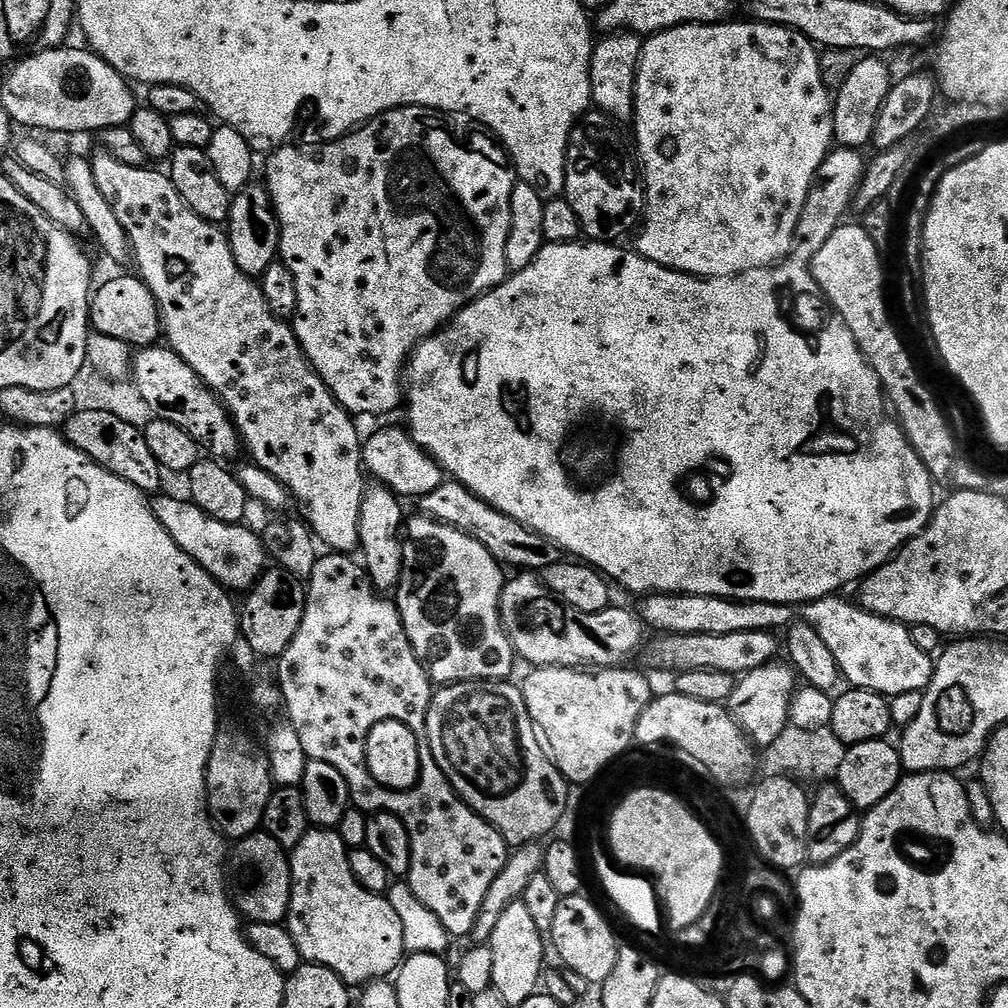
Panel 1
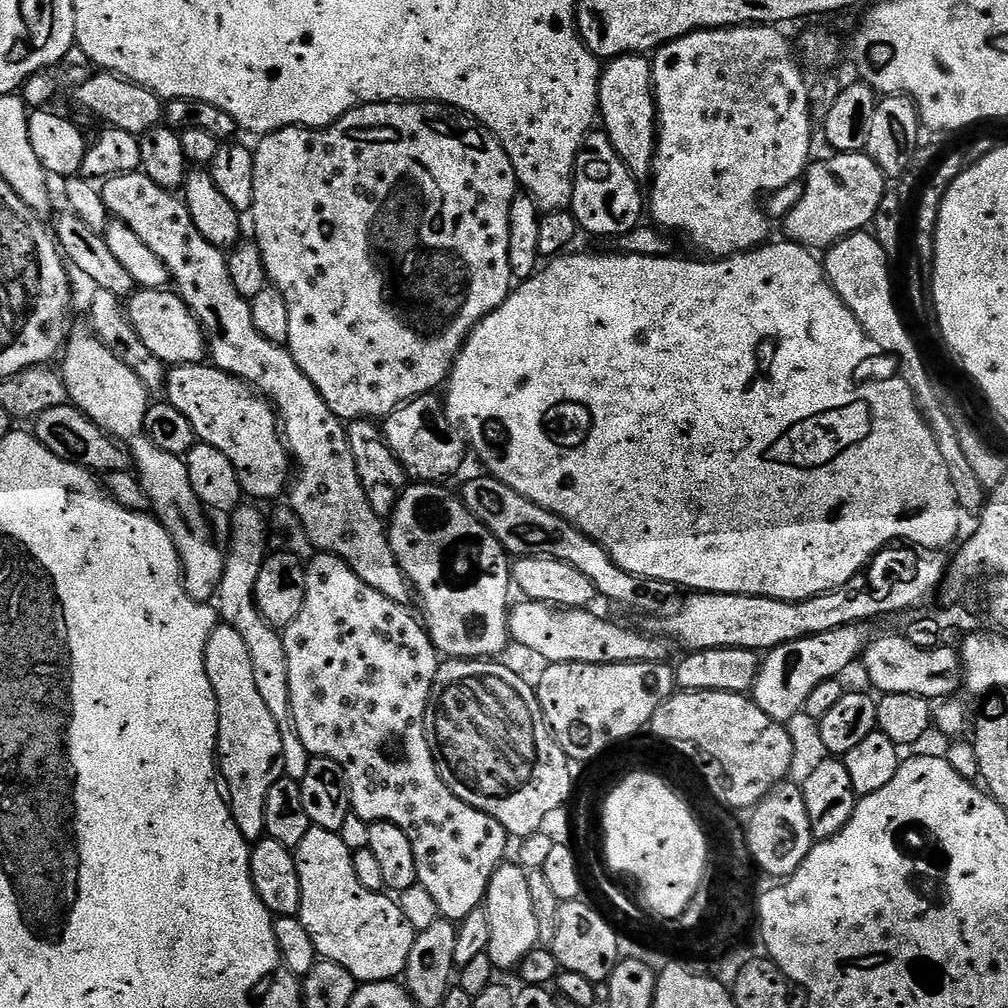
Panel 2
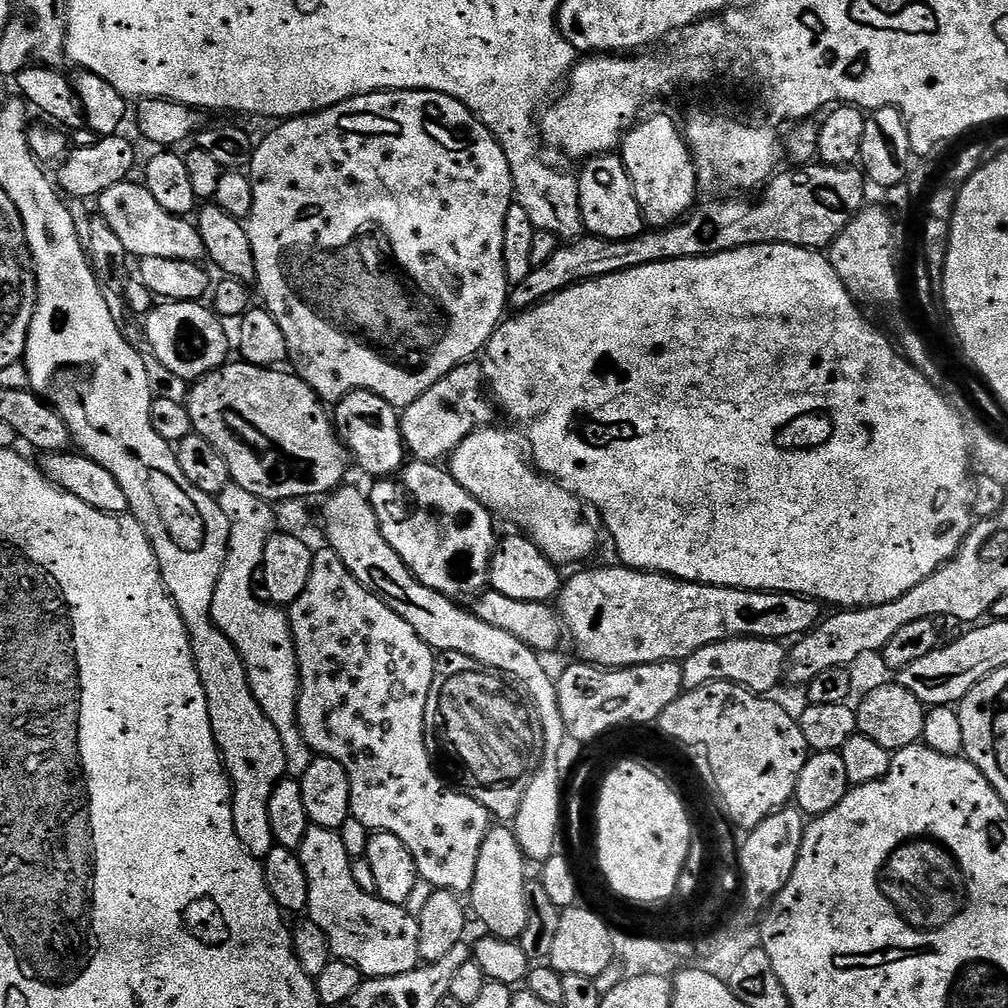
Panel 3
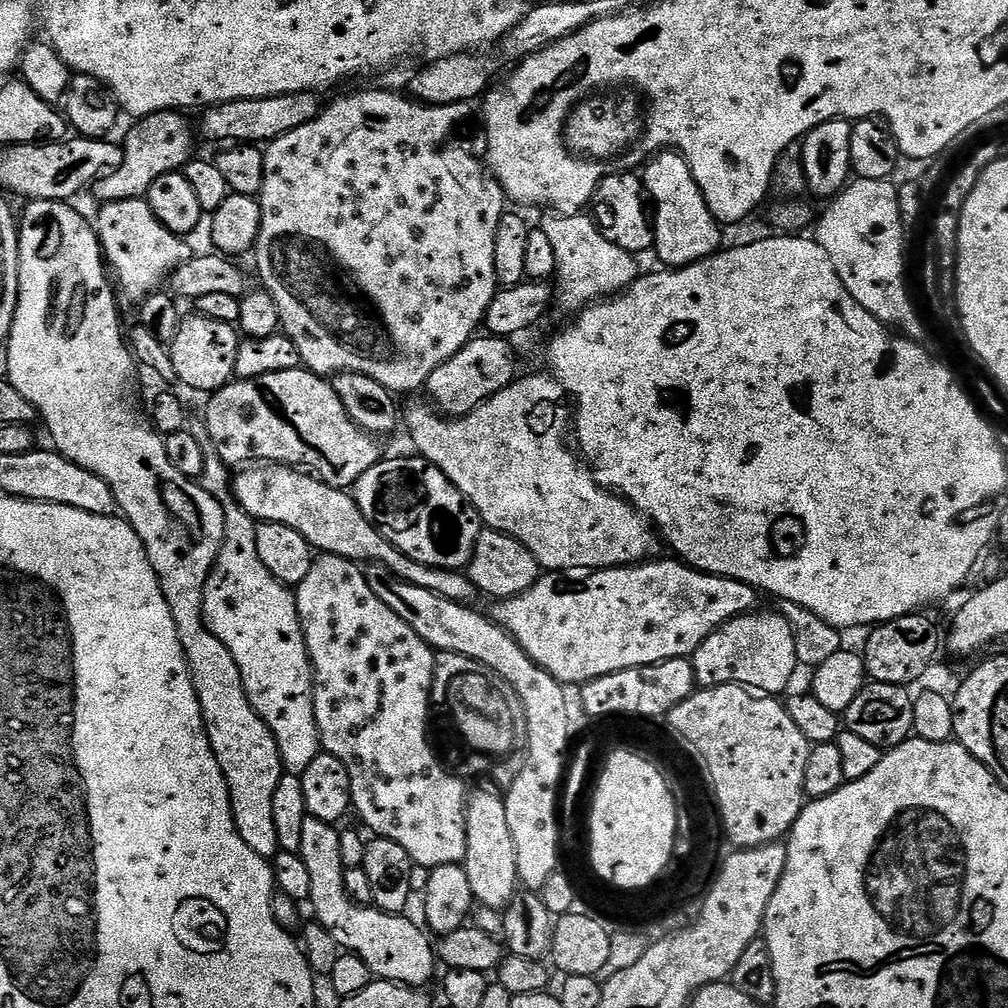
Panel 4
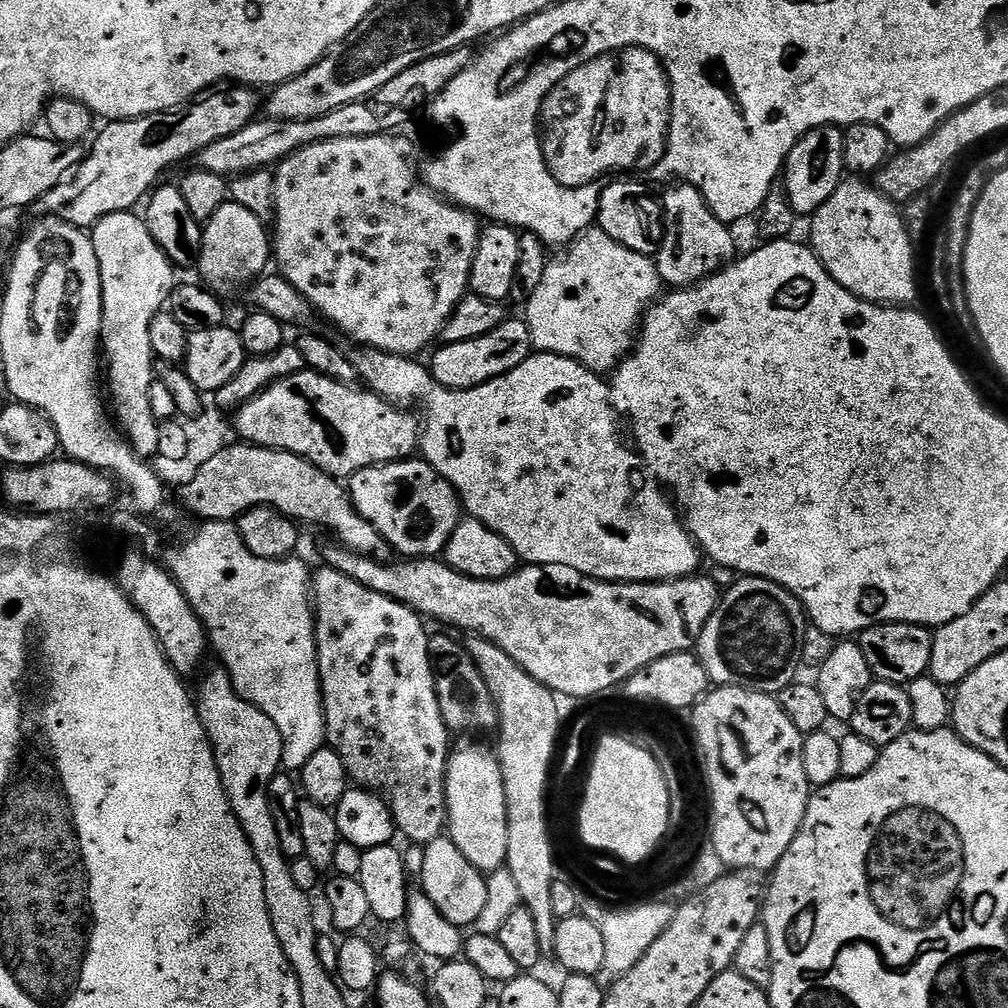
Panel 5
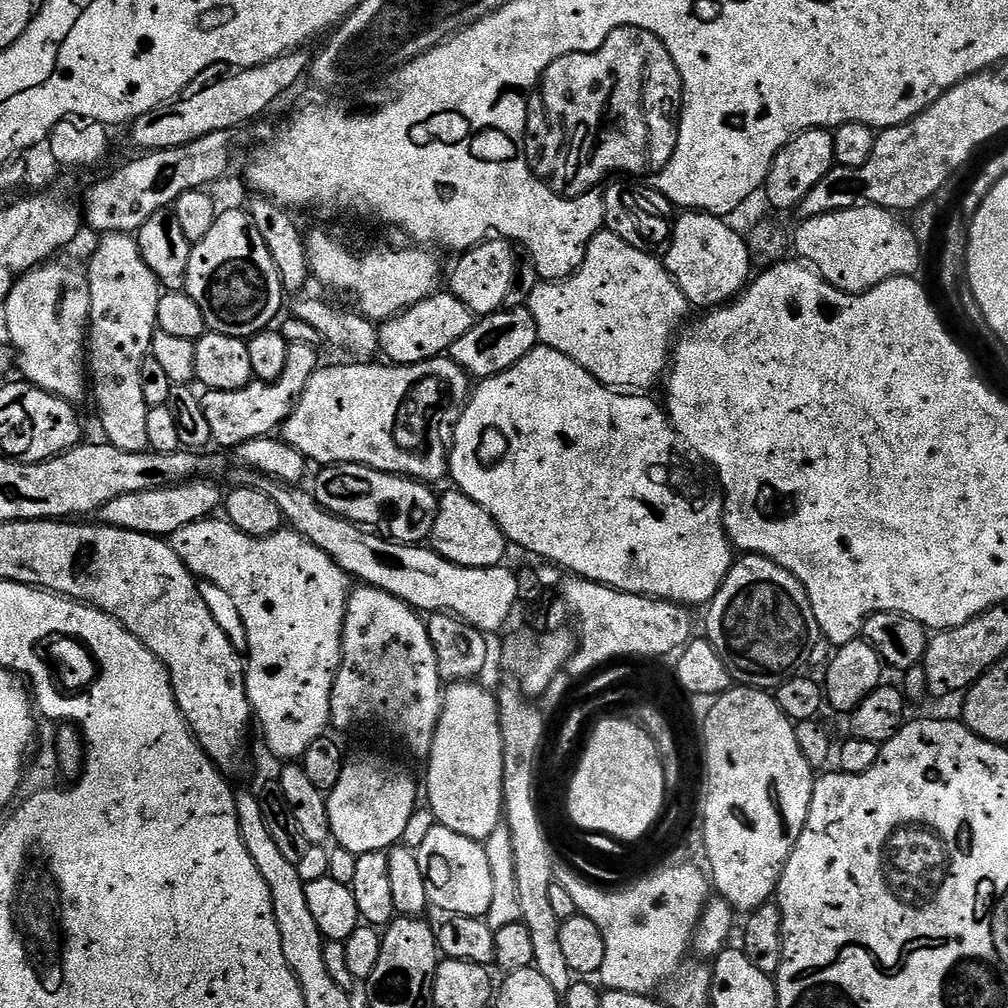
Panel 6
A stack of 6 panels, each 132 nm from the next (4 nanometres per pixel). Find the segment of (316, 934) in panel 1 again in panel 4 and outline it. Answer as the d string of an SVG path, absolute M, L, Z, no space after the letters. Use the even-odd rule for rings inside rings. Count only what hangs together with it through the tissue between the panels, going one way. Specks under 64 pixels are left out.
M311 818L302 822L299 853L310 874L310 907L316 911L315 923L326 926L326 930L334 934L334 942L338 942L345 953L362 958L375 979L394 980L417 990L428 986L424 984L431 982L438 967L433 941L428 941L429 933L420 932L421 925L407 920L407 915L383 912L367 904L355 904L349 898L344 885L345 866L337 825Z

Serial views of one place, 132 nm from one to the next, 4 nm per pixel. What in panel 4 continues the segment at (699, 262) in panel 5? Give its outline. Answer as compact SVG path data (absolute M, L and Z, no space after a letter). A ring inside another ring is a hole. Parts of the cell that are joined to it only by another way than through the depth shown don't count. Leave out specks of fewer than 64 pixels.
M665 150L657 152L643 165L642 183L647 199L656 207L656 216L654 212L654 253L661 260L665 269L685 268L694 262L704 260L708 256L714 256L721 251L720 231L722 225L719 220L714 218L710 206L706 206L706 198L686 162L686 158L675 150Z

